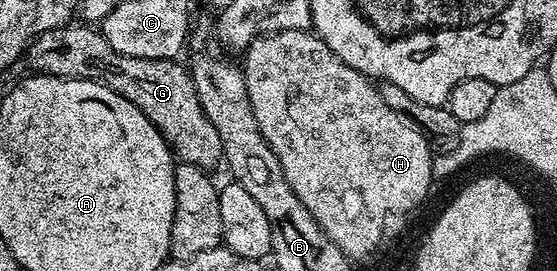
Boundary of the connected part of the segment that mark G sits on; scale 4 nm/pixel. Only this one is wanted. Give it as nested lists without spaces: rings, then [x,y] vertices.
[[[71,21],[64,27],[48,29],[48,33],[37,35],[24,52],[25,62],[30,62],[29,70],[65,79],[95,78],[120,97],[132,101],[132,105],[156,125],[175,160],[207,169],[221,164],[224,156],[220,133],[216,133],[216,125],[208,121],[200,105],[189,70],[172,59],[128,57],[125,53],[116,53],[101,30],[94,28],[93,31],[90,27],[93,26]]]

